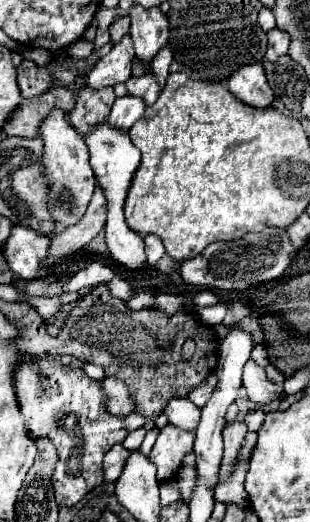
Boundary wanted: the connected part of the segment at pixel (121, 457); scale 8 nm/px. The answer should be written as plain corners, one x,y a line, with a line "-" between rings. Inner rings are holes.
115,444
105,454
105,482
115,482
119,478
121,468
123,468
127,456
129,456
129,452
121,444

